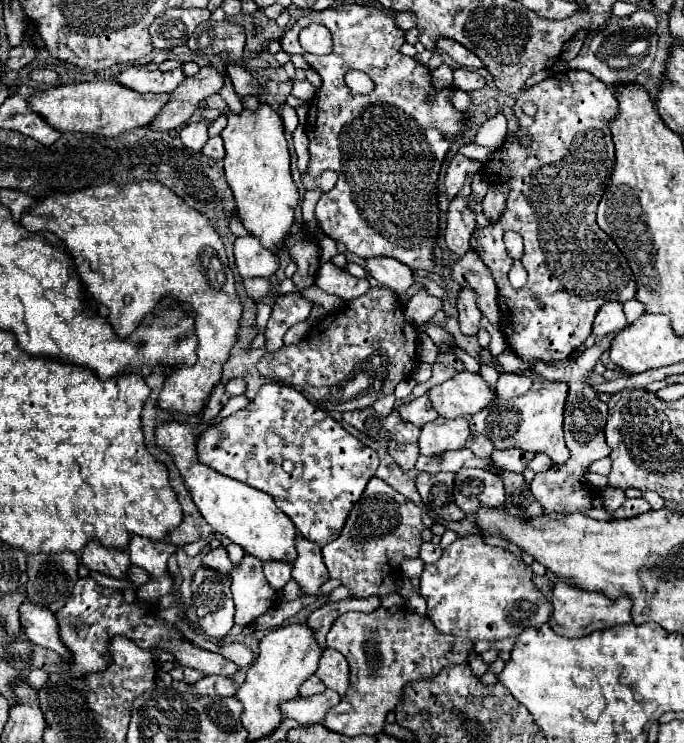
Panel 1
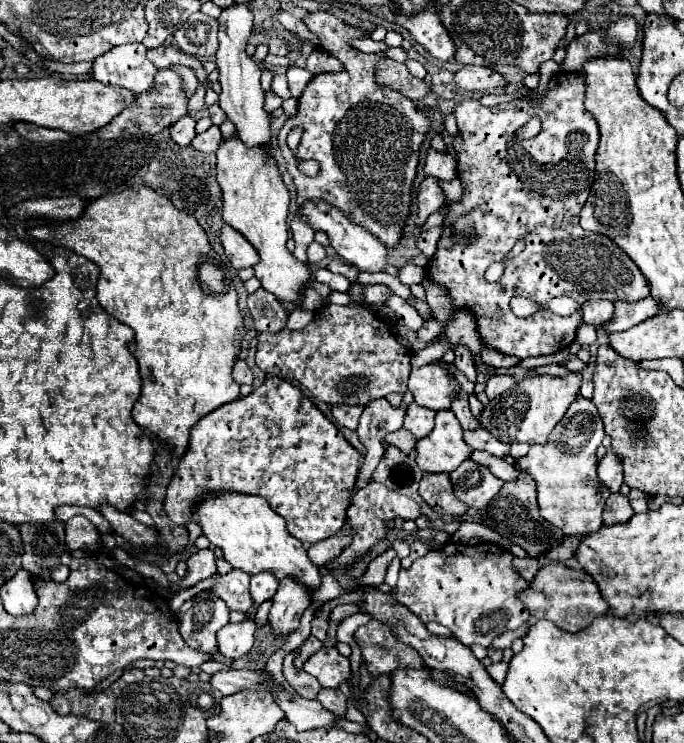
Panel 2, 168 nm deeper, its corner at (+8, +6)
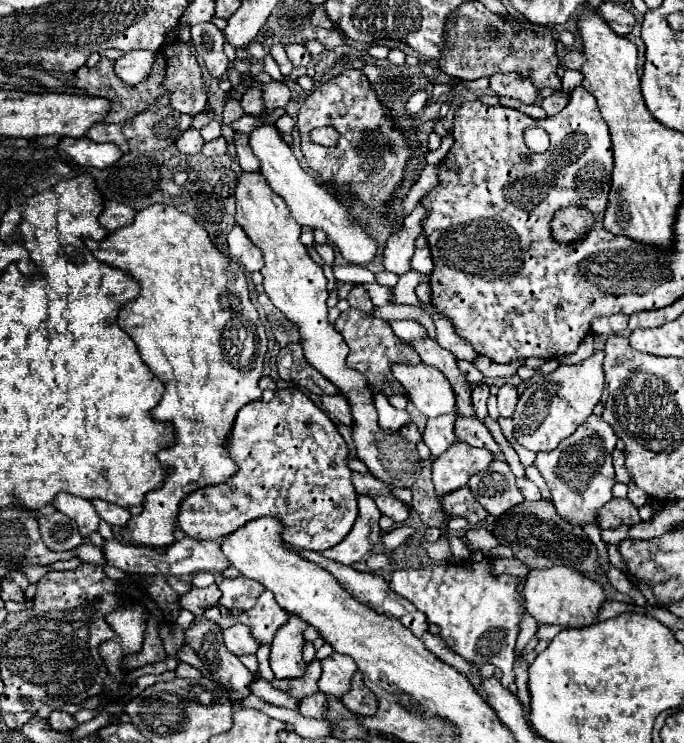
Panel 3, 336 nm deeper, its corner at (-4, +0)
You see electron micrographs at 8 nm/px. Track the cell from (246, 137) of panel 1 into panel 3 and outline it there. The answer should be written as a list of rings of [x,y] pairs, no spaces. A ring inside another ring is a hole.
[[[242,171],[236,179],[236,223],[244,229],[244,233],[250,237],[250,241],[262,251],[264,255],[264,291],[290,321],[294,321],[300,327],[300,343],[304,349],[304,357],[308,363],[318,369],[326,379],[330,379],[340,391],[344,391],[344,397],[352,405],[352,415],[354,415],[354,443],[358,449],[358,459],[366,463],[366,467],[374,473],[384,483],[392,483],[396,487],[412,487],[416,481],[416,475],[422,467],[422,461],[418,457],[418,451],[414,447],[406,449],[406,443],[382,443],[380,445],[380,427],[378,427],[378,415],[374,409],[374,401],[368,389],[366,379],[346,367],[346,355],[348,355],[348,345],[344,339],[334,331],[334,327],[328,323],[328,287],[326,287],[326,277],[322,273],[322,267],[316,265],[306,247],[300,243],[300,225],[292,219],[284,199],[276,195],[262,173],[248,173]]]

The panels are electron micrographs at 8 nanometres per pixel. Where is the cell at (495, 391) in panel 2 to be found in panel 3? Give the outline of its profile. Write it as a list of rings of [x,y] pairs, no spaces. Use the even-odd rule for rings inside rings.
[[[502,385],[496,397],[498,397],[500,415],[502,417],[510,417],[514,407],[516,407],[516,401],[518,401],[518,389],[514,385]]]

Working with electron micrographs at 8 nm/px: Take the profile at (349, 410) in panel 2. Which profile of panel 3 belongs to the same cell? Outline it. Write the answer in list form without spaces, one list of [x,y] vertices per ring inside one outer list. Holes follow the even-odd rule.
[[[326,395],[326,397],[322,397],[322,403],[340,423],[352,427],[352,423],[354,423],[352,409],[350,409],[350,403],[342,395]]]

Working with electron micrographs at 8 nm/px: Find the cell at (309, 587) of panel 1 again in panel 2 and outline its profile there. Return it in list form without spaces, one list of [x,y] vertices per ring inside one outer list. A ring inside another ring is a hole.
[[[280,581],[276,597],[272,599],[272,609],[268,613],[268,623],[272,627],[272,633],[284,639],[290,633],[294,633],[308,605],[310,599],[304,585],[296,585],[294,581]]]

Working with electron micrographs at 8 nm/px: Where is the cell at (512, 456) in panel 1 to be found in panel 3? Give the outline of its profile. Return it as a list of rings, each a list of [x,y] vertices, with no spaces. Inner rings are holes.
[[[456,417],[454,433],[456,433],[458,439],[464,439],[464,441],[470,443],[472,447],[482,447],[482,449],[488,449],[494,457],[502,457],[500,445],[494,441],[494,437],[492,437],[492,433],[488,431],[488,427],[486,427],[484,423],[480,423],[478,419]]]

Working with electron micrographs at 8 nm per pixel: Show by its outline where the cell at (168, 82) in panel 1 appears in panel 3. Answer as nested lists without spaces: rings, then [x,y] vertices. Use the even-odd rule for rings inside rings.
[[[138,49],[138,51],[124,53],[120,59],[116,59],[114,69],[116,69],[116,75],[120,75],[120,79],[124,79],[124,83],[136,85],[142,79],[148,79],[148,73],[152,71],[154,61],[156,61],[154,51]]]

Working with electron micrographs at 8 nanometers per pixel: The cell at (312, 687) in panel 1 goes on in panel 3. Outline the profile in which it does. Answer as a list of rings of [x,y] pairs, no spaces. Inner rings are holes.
[[[316,691],[314,695],[308,695],[300,701],[300,713],[304,717],[316,717],[322,719],[328,713],[328,701],[326,701],[326,693]]]

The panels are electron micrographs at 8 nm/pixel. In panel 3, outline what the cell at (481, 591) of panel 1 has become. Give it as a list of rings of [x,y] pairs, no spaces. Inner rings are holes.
[[[482,559],[478,563],[466,561],[462,565],[446,563],[446,565],[428,565],[420,569],[396,569],[390,577],[390,587],[400,597],[408,599],[428,617],[428,623],[436,623],[442,631],[440,637],[466,661],[474,663],[476,667],[482,667],[486,663],[496,665],[502,669],[504,677],[502,683],[508,687],[514,681],[514,645],[516,637],[520,633],[520,621],[526,615],[526,607],[522,603],[522,595],[518,593],[520,579],[514,575],[492,575],[490,559]]]

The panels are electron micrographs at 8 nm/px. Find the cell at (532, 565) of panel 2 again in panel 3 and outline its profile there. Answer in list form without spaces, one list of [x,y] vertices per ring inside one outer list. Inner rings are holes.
[[[494,559],[494,573],[510,573],[510,575],[518,575],[518,577],[526,577],[530,573],[528,567],[524,567],[524,563],[518,563],[518,559]]]

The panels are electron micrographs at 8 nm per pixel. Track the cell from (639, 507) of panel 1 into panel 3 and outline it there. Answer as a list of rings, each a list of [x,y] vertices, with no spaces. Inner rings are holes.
[[[612,499],[598,511],[600,529],[616,529],[620,525],[638,525],[642,523],[638,509],[628,499]]]

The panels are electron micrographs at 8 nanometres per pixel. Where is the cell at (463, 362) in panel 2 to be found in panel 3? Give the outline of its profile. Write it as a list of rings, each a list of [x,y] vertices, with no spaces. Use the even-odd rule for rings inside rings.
[[[482,383],[476,385],[474,391],[472,391],[472,405],[474,405],[474,411],[476,411],[476,415],[478,415],[480,421],[484,421],[484,417],[486,417],[486,413],[488,413],[488,409],[486,409],[486,399],[488,399],[488,395],[490,395],[488,385],[482,385]]]

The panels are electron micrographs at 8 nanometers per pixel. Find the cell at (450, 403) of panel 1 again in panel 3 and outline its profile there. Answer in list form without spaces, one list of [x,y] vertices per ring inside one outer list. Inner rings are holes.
[[[424,363],[416,367],[394,365],[394,377],[406,387],[410,401],[428,417],[438,417],[442,413],[452,413],[456,407],[454,391],[436,367],[428,367]]]

